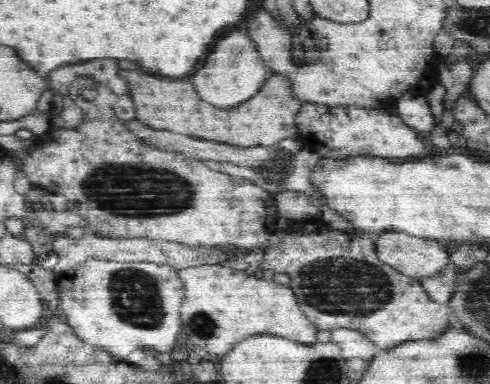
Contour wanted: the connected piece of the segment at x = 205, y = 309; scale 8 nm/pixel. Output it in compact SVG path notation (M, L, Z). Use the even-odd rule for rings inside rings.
M207 263L201 266L190 266L181 270L186 294L181 307L183 324L182 338L190 347L202 348L215 359L225 357L233 346L246 337L266 333L293 339L296 342L312 343L316 341L317 327L308 319L298 305L297 294L289 284L278 284L263 278L263 274L248 274L245 266L221 266L219 263Z

